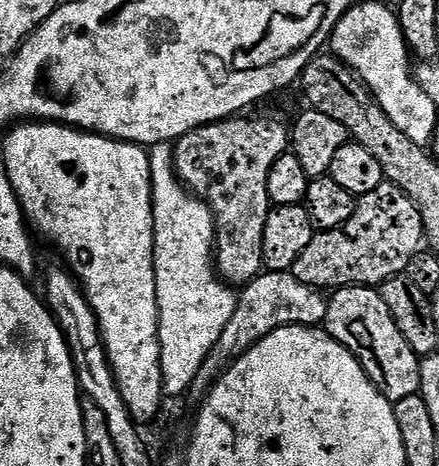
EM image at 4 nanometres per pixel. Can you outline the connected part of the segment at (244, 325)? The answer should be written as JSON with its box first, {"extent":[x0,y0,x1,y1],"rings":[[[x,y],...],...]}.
{"extent":[191,271,328,396],"rings":[[[264,271],[249,283],[243,284],[236,296],[234,315],[226,329],[222,329],[222,337],[218,337],[218,345],[206,357],[202,369],[198,369],[198,377],[194,377],[191,394],[207,396],[211,386],[231,367],[233,361],[249,351],[255,343],[262,341],[274,329],[283,327],[314,327],[323,324],[328,312],[328,299],[319,287],[304,285],[287,271]]]}

